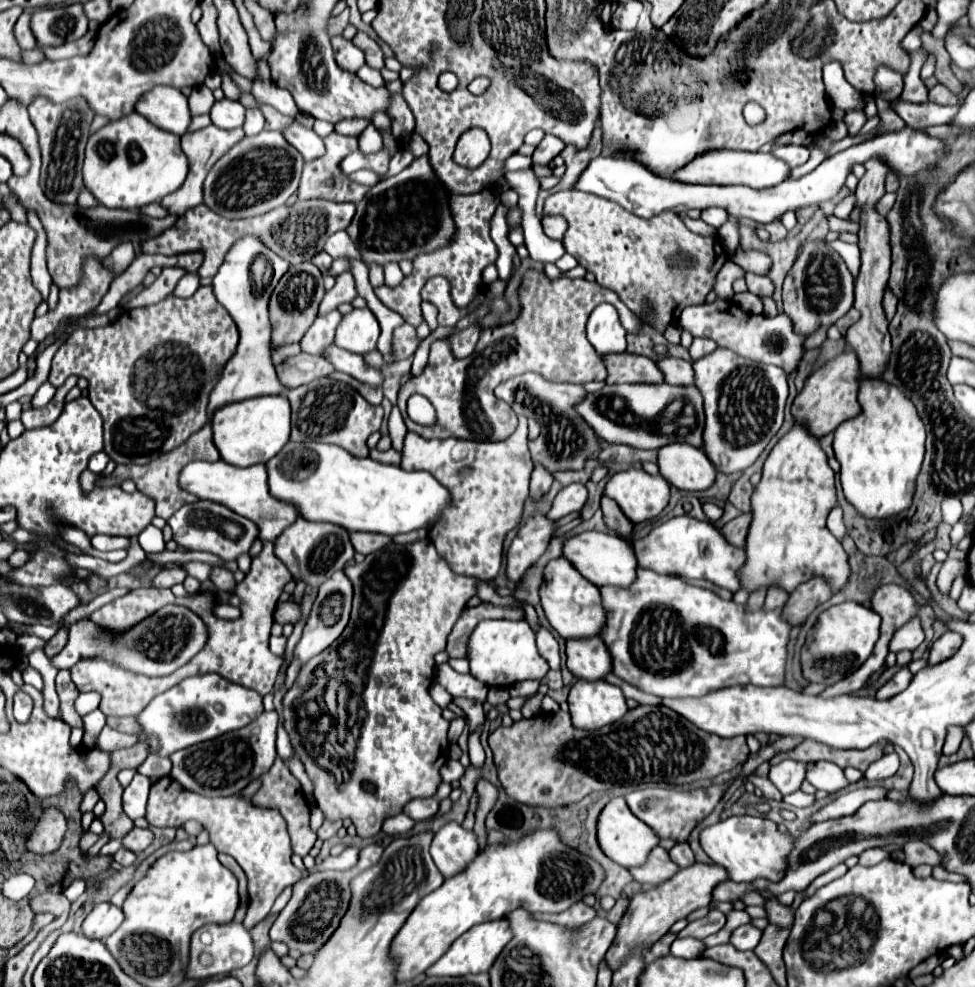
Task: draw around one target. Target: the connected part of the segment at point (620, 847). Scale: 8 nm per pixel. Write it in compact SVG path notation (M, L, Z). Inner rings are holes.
M614 797L600 811L600 817L596 821L596 839L598 839L598 845L600 845L602 853L606 857L610 857L614 863L624 865L624 867L642 865L646 861L646 855L650 853L650 849L656 847L658 841L660 841L648 825L644 825L640 819L636 819L632 815L632 811L628 809L624 797Z

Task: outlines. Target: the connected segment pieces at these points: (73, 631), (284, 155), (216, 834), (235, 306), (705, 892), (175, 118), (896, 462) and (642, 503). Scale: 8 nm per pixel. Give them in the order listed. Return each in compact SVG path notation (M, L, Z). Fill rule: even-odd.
M180 605L162 607L152 617L144 619L140 625L120 635L118 639L102 631L90 619L82 619L80 623L70 625L68 629L70 629L70 639L66 645L66 655L54 655L50 659L56 669L70 669L82 657L102 655L104 659L114 661L116 665L124 669L130 669L130 671L136 671L148 677L160 677L160 675L170 675L182 665L186 665L208 641L208 629L204 621L194 611L180 607Z
M262 131L256 137L244 137L210 169L204 181L204 205L228 219L268 213L284 205L288 197L296 193L302 165L300 153L288 145L282 133Z
M162 777L150 787L148 807L144 817L152 827L174 827L174 829L182 827L190 819L196 819L208 831L212 845L220 853L228 853L238 861L238 865L246 873L248 895L250 895L250 905L244 919L246 929L258 925L270 913L276 897L288 885L294 885L302 877L302 871L298 871L290 861L292 855L290 837L286 821L280 817L280 813L276 813L276 809L260 809L258 805L252 805L250 799L244 799L240 795L218 797L218 799L204 797L180 787L178 781L174 781L172 777Z
M256 237L240 239L226 253L226 259L220 265L220 269L218 269L218 273L216 273L214 281L212 281L212 289L214 289L214 295L216 295L218 303L230 313L230 317L238 325L240 343L238 343L236 355L224 367L218 385L212 391L212 395L210 395L210 405L208 405L208 415L210 417L212 417L212 413L218 407L222 407L226 403L244 401L244 399L262 397L262 395L280 395L280 393L286 391L280 385L280 381L276 377L276 371L274 371L274 365L272 365L272 359L270 359L272 327L270 327L270 319L268 319L268 301L270 301L270 295L272 295L274 287L278 285L282 275L288 271L288 267L290 267L288 261L284 261L282 257L272 253ZM256 257L264 257L268 261L262 285L256 285L254 273L252 273L252 263L254 263Z
M694 863L692 867L680 869L680 873L676 873L676 877L672 877L672 881L664 881L664 885L636 893L630 899L630 903L618 923L616 939L604 957L604 963L608 965L608 969L616 971L624 963L624 957L628 957L628 953L632 953L632 949L636 949L636 945L652 947L662 935L666 935L670 931L670 927L678 919L686 917L694 909L708 907L714 885L718 885L720 881L726 881L726 879L728 879L728 875L726 875L724 867Z
M162 85L140 97L136 103L136 113L144 115L152 125L174 135L184 135L192 119L186 97L178 89Z
M860 377L860 405L862 413L840 423L834 431L834 453L836 459L842 465L840 481L846 499L858 509L860 515L870 519L884 519L894 513L900 513L910 507L912 495L916 489L916 477L924 459L924 423L920 421L920 415L916 413L916 407L912 401L908 401L900 389L894 385L888 385L884 379L880 381L868 381L868 377Z
M624 469L614 473L604 495L616 501L632 523L654 519L662 513L670 499L670 483L662 475L648 475L644 469Z

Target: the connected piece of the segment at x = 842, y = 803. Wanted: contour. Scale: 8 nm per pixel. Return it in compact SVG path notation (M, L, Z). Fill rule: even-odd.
M862 787L856 791L844 793L840 797L836 797L832 803L828 803L826 807L822 807L812 817L812 821L818 823L818 821L826 821L826 819L838 819L844 815L852 815L862 807L862 803L866 803L868 799L882 799L884 793L886 793L886 789L882 789L882 787Z

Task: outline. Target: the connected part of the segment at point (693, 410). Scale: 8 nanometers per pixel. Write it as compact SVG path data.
M606 385L598 393L590 393L576 411L594 431L608 443L622 443L636 449L660 449L660 445L684 441L702 447L704 409L698 387L688 385Z

